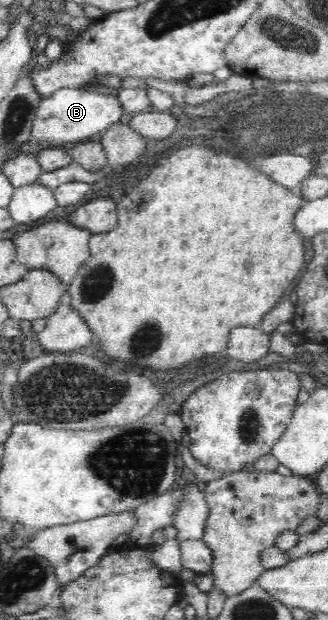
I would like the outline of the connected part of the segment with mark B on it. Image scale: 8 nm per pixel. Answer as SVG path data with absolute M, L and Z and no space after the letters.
M60 88L54 94L50 94L48 98L40 101L36 116L32 121L29 140L32 143L54 142L54 144L60 144L61 146L67 142L84 142L94 136L94 134L104 134L112 124L119 122L123 113L121 102L113 95L102 95L86 89Z

